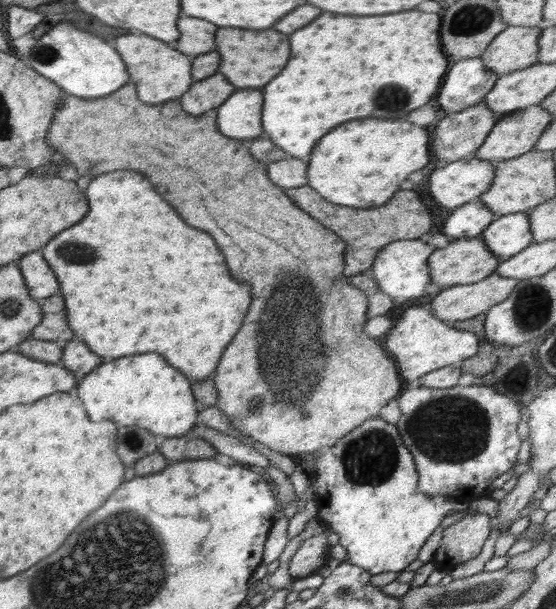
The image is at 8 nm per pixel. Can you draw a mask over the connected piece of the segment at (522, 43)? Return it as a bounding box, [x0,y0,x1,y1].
[481,26,540,76]

